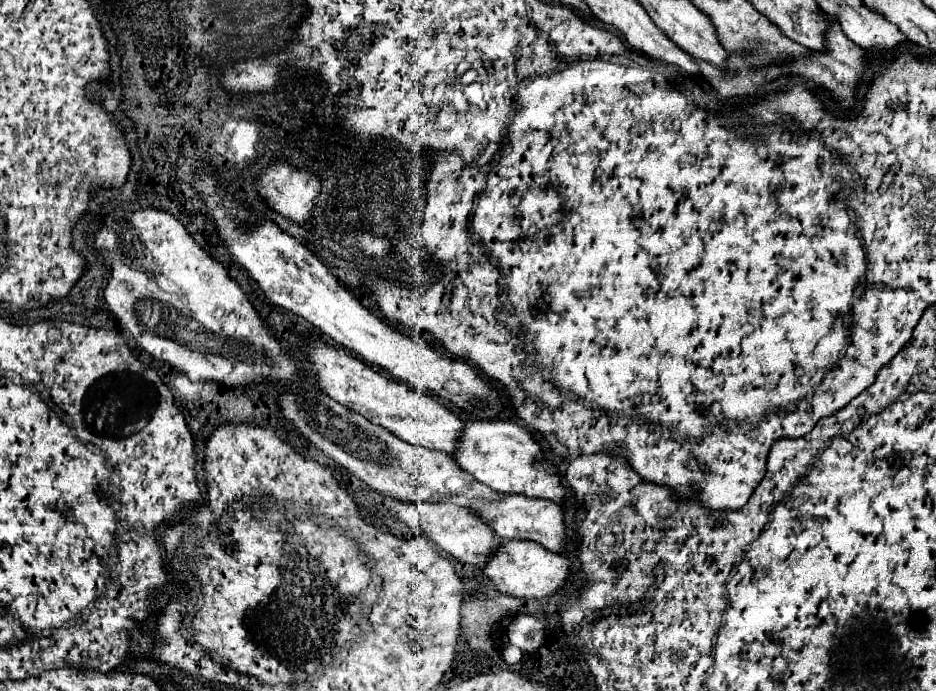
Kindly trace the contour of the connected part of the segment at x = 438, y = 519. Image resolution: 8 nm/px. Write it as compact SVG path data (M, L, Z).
M388 499L388 509L390 513L400 519L402 523L410 525L410 527L418 527L424 531L424 535L438 545L440 549L444 549L446 553L450 553L454 559L462 561L462 563L472 563L482 567L488 557L490 557L490 549L494 549L494 545L500 545L502 539L498 535L494 535L494 531L484 525L480 521L480 517L476 517L470 509L466 507L458 507L452 505L448 501L424 501L424 503L406 503L406 501L398 501L398 499Z

